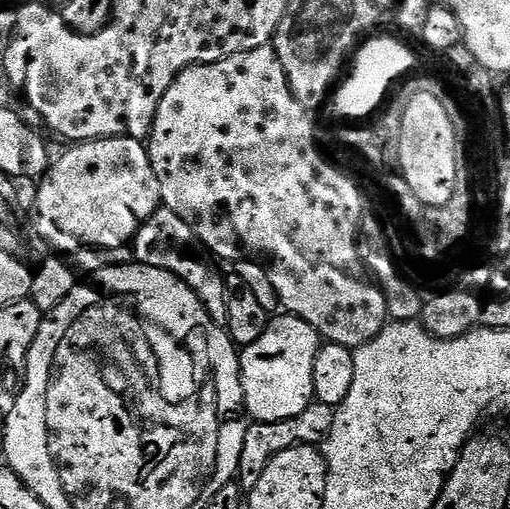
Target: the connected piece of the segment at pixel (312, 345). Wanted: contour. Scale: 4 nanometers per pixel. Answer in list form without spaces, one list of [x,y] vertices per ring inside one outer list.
[[[282,312],[267,321],[260,340],[245,347],[240,354],[242,400],[245,413],[253,421],[288,420],[300,416],[300,412],[315,401],[312,368],[316,368],[319,345],[316,328],[292,313]]]

